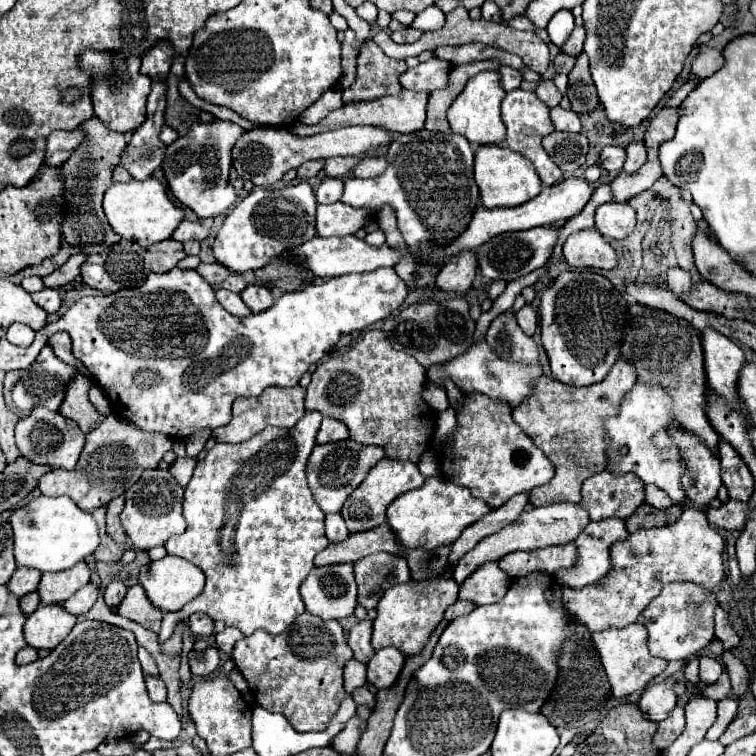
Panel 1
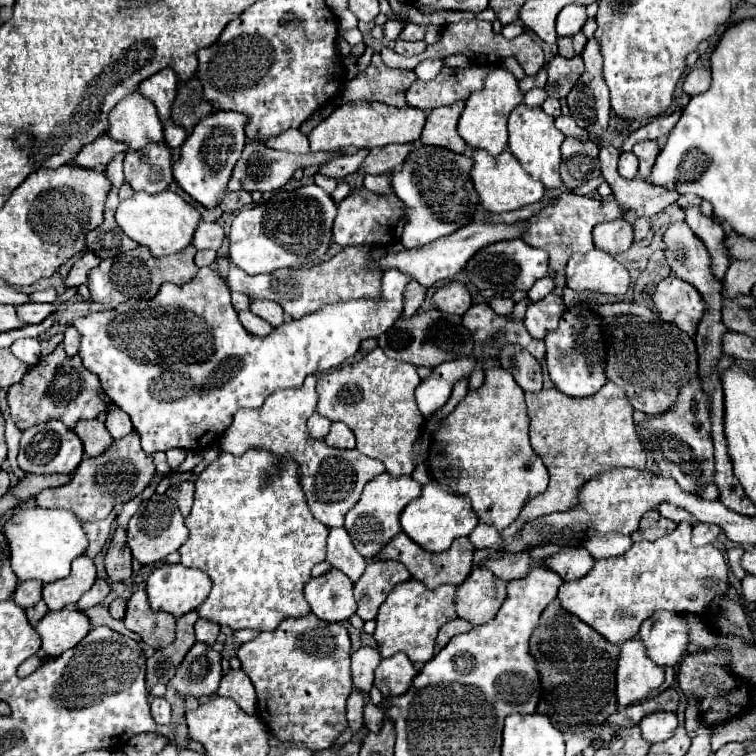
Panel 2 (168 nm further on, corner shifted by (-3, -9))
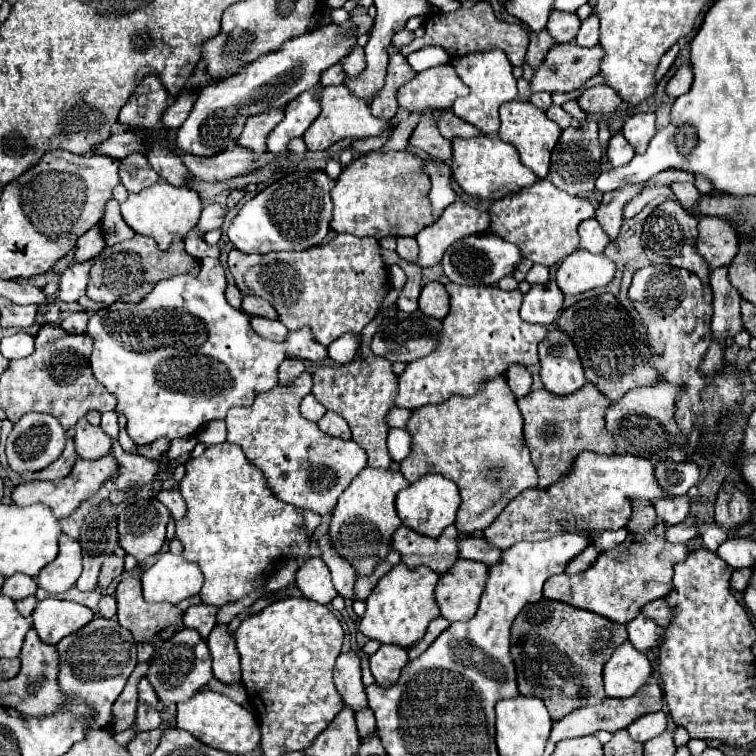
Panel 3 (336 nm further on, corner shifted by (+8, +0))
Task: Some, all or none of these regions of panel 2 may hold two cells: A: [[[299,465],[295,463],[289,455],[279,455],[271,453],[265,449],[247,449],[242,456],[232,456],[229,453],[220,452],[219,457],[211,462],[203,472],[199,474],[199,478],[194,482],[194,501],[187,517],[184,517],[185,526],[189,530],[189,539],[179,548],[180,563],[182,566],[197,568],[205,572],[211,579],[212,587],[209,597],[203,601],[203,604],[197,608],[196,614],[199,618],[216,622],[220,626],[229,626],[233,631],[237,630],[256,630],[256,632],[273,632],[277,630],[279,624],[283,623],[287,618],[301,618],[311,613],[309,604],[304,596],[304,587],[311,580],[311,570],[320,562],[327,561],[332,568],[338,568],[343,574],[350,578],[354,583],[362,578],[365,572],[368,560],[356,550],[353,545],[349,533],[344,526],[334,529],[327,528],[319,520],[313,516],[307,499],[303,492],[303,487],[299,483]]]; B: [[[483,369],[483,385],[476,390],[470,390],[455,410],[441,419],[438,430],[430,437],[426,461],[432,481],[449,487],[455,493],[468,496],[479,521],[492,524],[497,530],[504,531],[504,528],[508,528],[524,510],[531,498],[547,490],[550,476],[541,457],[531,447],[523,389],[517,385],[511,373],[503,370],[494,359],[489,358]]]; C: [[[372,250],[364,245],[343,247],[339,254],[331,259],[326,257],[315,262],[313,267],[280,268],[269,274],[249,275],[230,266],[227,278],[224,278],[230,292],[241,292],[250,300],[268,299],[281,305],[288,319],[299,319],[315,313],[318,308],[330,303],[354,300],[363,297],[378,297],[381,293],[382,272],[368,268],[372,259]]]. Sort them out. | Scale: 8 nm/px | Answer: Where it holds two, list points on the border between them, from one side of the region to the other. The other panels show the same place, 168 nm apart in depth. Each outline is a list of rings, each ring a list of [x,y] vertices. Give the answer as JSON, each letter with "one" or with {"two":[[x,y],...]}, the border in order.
{"A":{"two":[[330,529],[327,532],[325,541],[326,560]]},"B":"one","C":"one"}

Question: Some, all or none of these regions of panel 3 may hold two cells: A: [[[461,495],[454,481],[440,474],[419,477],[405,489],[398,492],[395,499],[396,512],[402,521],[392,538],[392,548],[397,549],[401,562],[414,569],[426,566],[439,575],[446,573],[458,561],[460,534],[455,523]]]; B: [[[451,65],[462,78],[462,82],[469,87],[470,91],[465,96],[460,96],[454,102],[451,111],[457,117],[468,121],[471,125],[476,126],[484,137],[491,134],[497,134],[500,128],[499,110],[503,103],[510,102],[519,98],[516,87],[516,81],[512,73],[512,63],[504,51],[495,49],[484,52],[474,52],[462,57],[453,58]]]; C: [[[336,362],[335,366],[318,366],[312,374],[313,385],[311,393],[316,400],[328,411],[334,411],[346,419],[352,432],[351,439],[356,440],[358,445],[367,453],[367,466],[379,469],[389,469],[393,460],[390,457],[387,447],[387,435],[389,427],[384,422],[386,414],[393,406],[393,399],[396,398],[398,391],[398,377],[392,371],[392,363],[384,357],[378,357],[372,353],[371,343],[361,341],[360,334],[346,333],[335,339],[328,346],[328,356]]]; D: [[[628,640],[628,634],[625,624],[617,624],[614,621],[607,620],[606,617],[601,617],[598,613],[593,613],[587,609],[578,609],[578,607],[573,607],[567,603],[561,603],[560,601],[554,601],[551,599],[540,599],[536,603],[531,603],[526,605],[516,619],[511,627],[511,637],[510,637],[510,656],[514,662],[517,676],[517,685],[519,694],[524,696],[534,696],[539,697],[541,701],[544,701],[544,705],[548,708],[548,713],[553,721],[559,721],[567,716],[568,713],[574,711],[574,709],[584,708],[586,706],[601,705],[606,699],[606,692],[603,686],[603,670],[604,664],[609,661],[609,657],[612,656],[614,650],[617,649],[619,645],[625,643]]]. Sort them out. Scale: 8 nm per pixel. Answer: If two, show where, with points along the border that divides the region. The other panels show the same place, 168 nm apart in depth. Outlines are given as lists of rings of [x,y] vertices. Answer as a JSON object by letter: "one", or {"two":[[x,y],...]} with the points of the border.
{"A":{"two":[[402,525],[404,524],[421,534],[433,537],[437,537],[448,525],[452,525]]},"B":"one","C":{"two":[[361,341],[352,358],[343,364],[336,364]]},"D":"one"}

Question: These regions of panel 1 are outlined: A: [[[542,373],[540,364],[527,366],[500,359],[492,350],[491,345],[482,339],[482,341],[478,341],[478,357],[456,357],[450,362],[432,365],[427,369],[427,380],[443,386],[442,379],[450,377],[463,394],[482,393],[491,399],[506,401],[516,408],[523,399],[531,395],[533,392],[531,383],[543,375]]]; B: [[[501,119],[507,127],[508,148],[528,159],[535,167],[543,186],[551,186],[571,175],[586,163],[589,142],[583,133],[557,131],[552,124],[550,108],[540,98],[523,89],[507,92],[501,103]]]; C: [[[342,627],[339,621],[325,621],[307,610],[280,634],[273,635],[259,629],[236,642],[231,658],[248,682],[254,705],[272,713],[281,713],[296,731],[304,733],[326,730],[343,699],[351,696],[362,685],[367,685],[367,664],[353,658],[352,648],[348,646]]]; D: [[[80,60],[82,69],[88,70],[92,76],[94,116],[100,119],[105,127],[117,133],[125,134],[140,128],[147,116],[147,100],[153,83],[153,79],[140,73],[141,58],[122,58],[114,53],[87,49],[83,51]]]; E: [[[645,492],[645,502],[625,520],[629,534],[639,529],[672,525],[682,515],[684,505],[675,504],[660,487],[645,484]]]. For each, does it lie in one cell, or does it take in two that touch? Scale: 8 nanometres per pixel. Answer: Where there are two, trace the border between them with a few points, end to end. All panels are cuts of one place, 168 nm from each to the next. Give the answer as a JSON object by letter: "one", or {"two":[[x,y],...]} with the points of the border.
{"A":"one","B":{"two":[[555,130],[542,139],[542,146],[564,176]]},"C":{"two":[[352,658],[342,669],[342,686],[347,695]]},"D":"one","E":{"two":[[645,502],[657,508],[666,508],[674,504]]}}

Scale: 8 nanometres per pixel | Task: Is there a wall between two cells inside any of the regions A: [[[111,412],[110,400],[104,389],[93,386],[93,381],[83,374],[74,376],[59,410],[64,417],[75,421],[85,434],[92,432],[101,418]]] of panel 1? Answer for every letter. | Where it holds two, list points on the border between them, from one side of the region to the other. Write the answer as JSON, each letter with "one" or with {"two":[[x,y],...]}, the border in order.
{"A":{"two":[[93,386],[87,392],[87,399],[102,416]]}}

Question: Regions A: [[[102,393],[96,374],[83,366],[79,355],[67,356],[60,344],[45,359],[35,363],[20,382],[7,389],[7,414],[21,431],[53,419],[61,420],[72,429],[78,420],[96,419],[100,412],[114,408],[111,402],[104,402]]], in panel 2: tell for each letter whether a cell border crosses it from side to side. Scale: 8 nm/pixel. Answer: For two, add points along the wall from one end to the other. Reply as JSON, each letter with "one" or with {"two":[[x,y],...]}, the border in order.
{"A":"one"}

